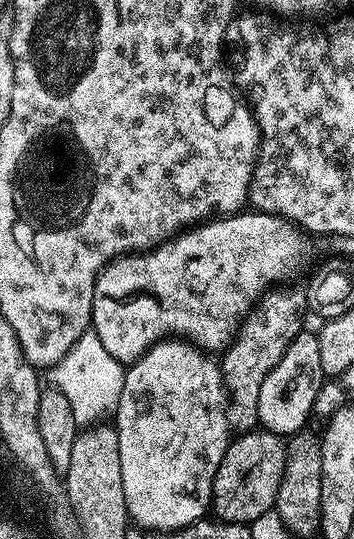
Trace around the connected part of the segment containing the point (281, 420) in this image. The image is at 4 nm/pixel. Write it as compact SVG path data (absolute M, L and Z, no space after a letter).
M303 329L298 336L284 349L280 361L268 377L264 377L264 385L260 385L258 398L258 421L265 430L283 437L293 437L303 430L310 415L315 414L316 397L320 393L324 376L320 365L320 345L318 336L313 330Z

